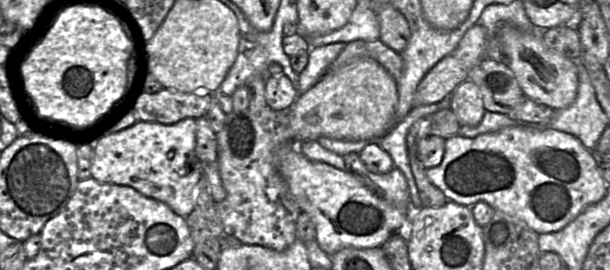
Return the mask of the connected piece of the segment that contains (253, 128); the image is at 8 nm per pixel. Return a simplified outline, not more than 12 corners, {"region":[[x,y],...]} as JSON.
{"region":[[289,108],[226,115],[224,235],[285,250],[301,214],[273,159]]}

